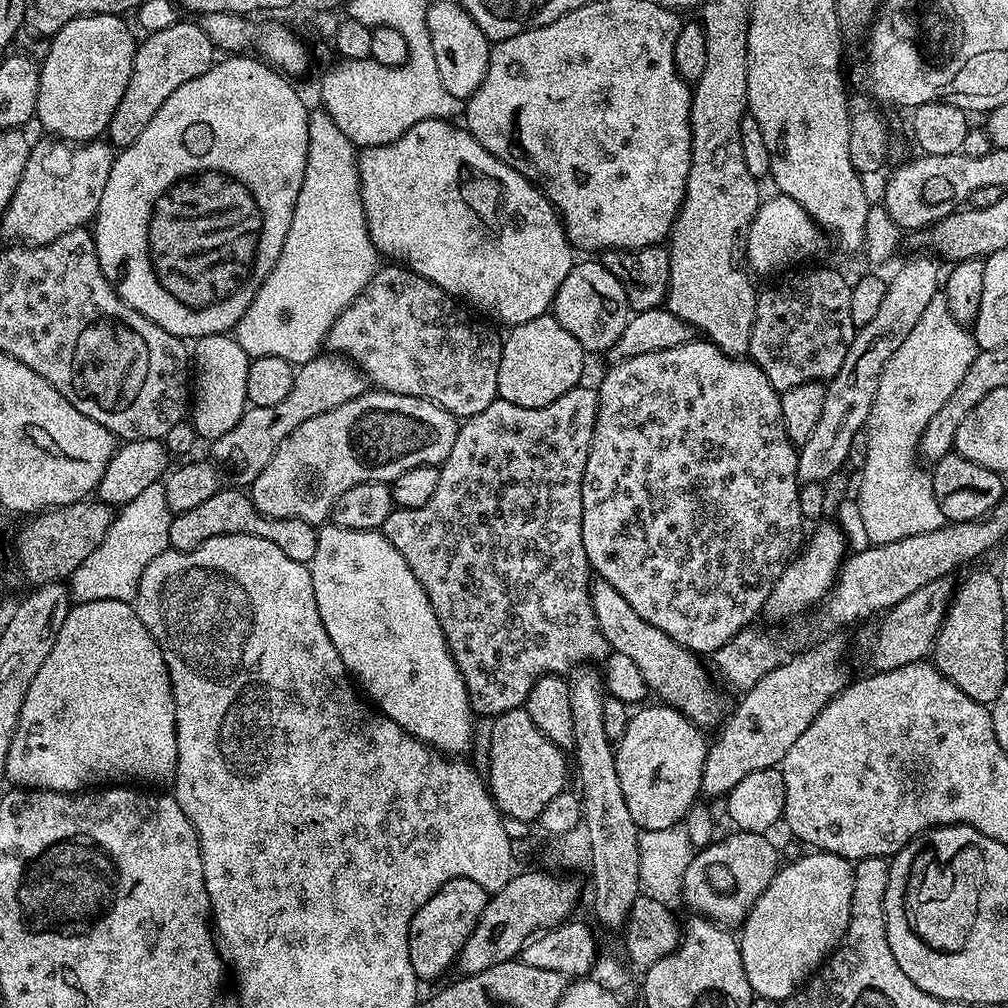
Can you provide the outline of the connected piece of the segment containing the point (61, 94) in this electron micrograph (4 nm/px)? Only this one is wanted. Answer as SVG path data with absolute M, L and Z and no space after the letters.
M107 12L74 18L62 26L55 36L51 37L48 53L40 67L40 81L38 82L38 102L36 103L35 119L45 128L49 137L83 144L96 142L108 131L108 123L118 110L118 102L122 102L122 94L132 77L132 67L136 57L137 37L132 37L125 17L120 14Z

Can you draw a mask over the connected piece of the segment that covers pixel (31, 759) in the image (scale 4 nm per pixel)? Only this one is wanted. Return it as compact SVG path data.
M127 600L73 603L46 662L26 690L3 775L24 790L79 794L93 786L171 785L177 762L176 703L158 642Z

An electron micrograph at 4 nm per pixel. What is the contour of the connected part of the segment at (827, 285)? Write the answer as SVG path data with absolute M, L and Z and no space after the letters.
M808 268L805 272L792 270L781 275L777 284L761 291L756 298L754 326L750 334L747 355L770 378L777 392L784 393L794 386L802 386L811 380L827 381L838 374L842 362L846 362L848 348L856 337L854 318L850 318L850 294L852 284L840 272L832 268Z

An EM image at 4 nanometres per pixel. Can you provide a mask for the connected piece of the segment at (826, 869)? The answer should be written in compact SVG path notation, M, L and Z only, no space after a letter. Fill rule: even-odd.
M819 850L807 854L777 871L738 932L742 966L753 993L777 1002L793 996L836 951L850 922L853 861Z

